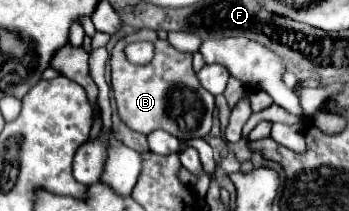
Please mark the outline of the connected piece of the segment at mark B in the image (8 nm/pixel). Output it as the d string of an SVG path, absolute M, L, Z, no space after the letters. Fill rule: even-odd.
M138 30L130 36L124 36L116 42L110 66L112 66L112 90L118 104L120 118L136 132L148 134L154 130L164 130L174 134L180 140L190 138L204 138L212 128L212 112L214 112L214 96L206 92L198 84L196 72L192 70L192 54L178 52L168 40L156 40L156 54L154 60L146 66L130 64L124 56L124 48L130 42L156 38L154 30Z

